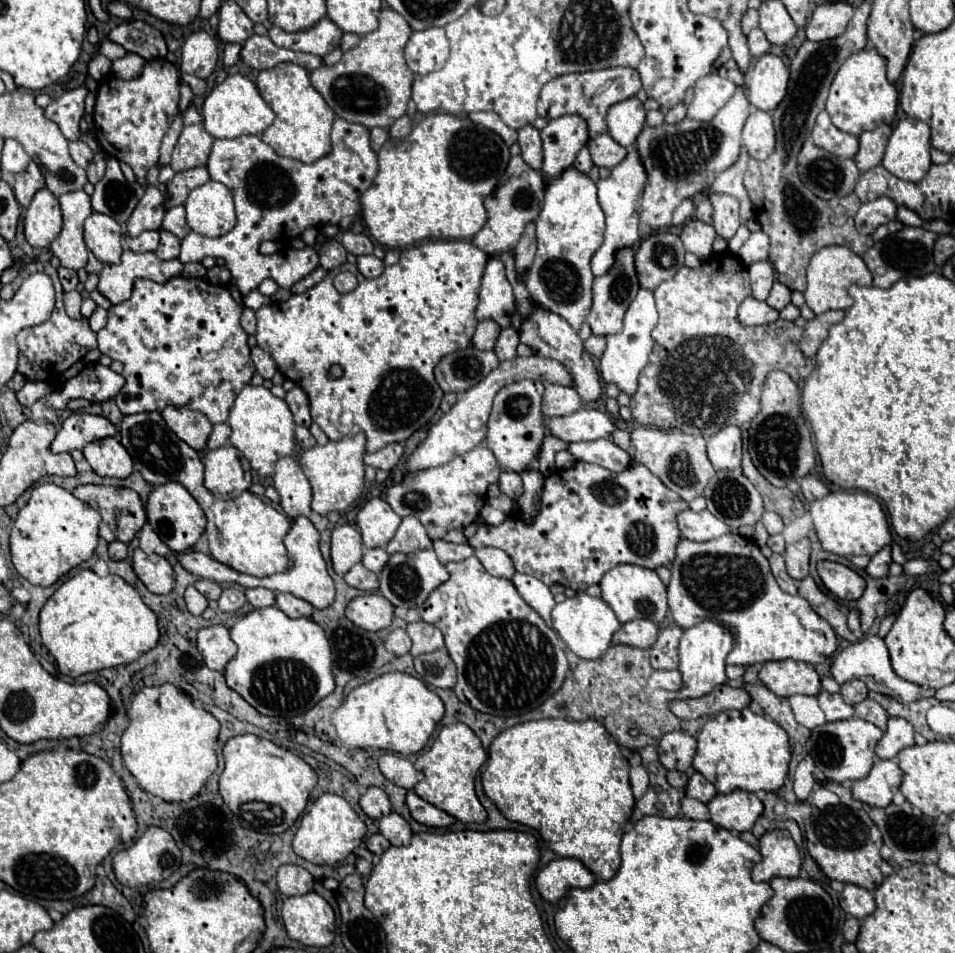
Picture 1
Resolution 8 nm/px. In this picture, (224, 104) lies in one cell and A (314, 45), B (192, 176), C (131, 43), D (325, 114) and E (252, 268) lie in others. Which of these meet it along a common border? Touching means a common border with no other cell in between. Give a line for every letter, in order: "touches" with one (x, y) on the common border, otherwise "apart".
A: apart
B: apart
C: apart
D: touches (265, 103)
E: touches (237, 136)

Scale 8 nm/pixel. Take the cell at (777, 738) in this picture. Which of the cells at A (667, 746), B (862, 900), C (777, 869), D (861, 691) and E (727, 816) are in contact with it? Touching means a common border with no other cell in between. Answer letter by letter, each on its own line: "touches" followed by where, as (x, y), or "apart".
A: touches (695, 753)
B: apart
C: apart
D: apart
E: touches (739, 789)

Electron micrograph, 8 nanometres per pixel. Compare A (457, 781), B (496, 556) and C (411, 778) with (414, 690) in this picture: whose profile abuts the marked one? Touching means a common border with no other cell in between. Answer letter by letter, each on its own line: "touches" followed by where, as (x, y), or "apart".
A: touches (429, 742)
B: apart
C: touches (396, 753)

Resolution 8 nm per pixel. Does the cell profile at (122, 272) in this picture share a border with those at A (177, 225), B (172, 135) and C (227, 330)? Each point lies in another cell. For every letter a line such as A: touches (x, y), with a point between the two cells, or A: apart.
A: apart
B: apart
C: touches (146, 278)

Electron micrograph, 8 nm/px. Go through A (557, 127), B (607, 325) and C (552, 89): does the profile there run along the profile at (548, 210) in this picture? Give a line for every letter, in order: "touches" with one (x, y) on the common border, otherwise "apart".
A: touches (561, 172)
B: touches (591, 295)
C: apart

